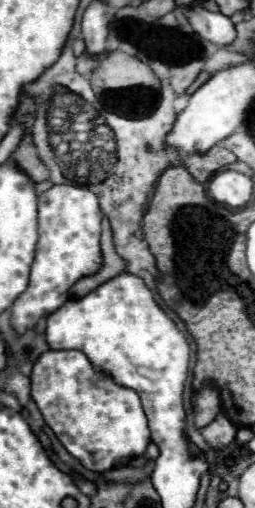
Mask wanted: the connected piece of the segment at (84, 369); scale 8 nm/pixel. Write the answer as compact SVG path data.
M50 350L38 358L32 370L32 398L38 404L46 424L56 432L58 440L64 444L64 448L78 458L88 470L96 472L108 472L120 466L126 466L132 458L138 458L146 452L146 446L150 440L150 428L144 414L144 408L140 404L140 396L126 386L120 386L114 382L114 378L106 372L98 372L88 356L80 350Z

